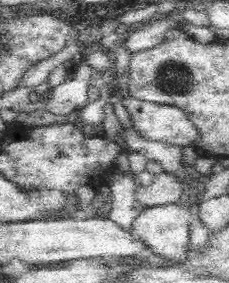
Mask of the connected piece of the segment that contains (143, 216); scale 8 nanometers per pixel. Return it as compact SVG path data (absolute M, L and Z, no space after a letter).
M179 204L143 208L132 221L132 231L156 254L179 258L189 245L190 211Z

